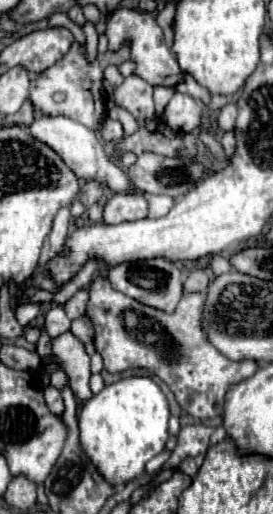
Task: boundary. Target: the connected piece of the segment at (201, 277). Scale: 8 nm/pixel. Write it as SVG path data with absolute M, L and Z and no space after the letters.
M192 270L184 282L184 292L206 292L210 282L208 270Z

